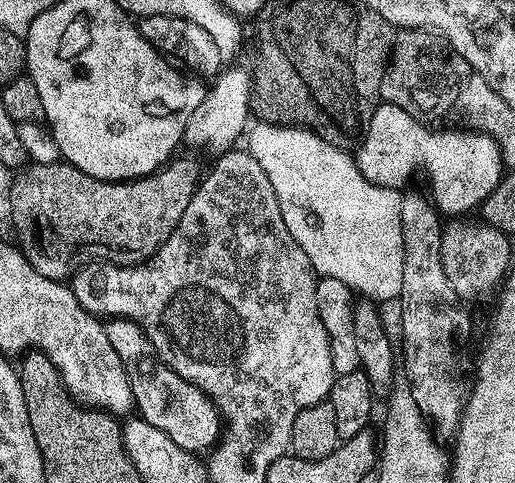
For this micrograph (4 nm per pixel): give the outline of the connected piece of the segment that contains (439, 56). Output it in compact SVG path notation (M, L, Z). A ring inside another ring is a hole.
M400 29L392 40L392 53L384 68L380 97L383 102L406 109L416 119L432 121L439 115L451 112L456 106L456 98L470 68L460 54L448 46L439 35L431 31Z

